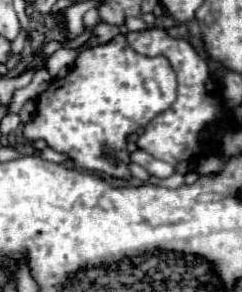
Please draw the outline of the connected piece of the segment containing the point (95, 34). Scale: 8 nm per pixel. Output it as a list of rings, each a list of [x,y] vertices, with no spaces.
[[[100,23],[98,27],[94,27],[92,31],[92,37],[84,43],[84,47],[94,47],[94,45],[104,45],[108,43],[112,37],[116,37],[120,33],[118,27],[114,25],[108,25],[108,23]]]

